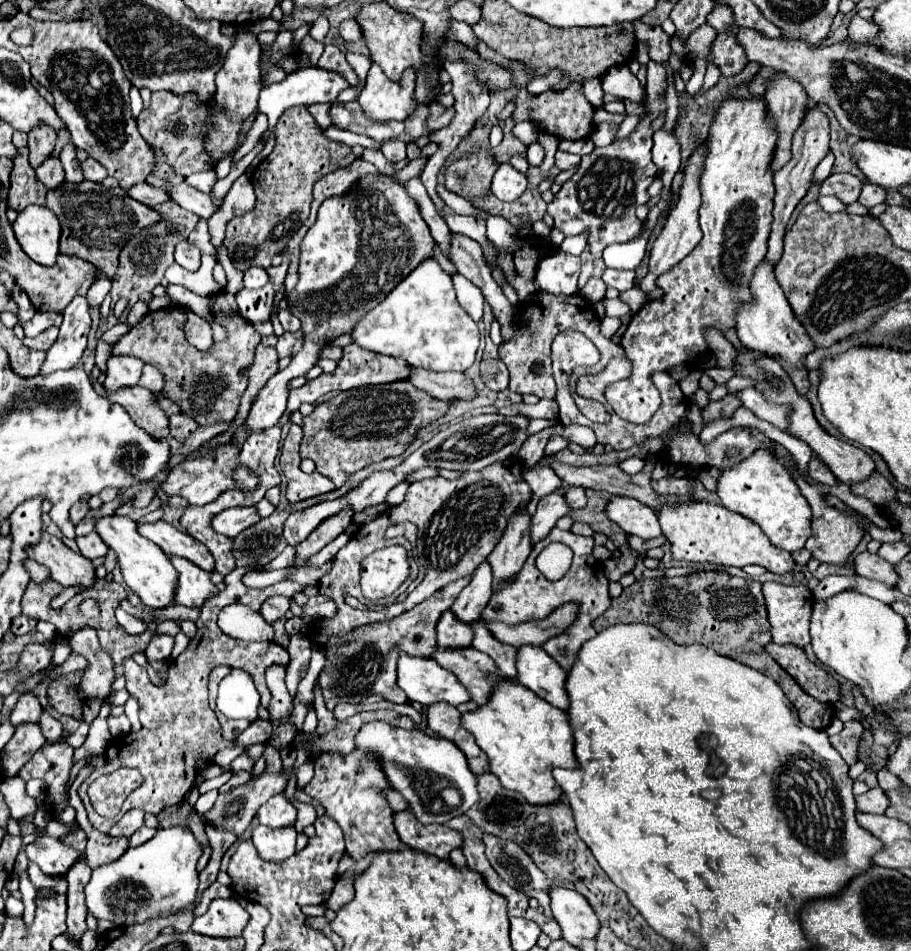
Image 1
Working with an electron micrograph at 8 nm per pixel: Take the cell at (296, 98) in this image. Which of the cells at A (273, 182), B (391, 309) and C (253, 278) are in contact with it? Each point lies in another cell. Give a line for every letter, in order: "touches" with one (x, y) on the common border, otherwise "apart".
A: touches (275, 134)
B: apart
C: apart

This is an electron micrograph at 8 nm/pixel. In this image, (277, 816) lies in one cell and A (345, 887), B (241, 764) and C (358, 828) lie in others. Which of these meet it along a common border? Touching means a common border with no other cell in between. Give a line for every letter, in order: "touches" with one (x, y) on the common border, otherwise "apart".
A: apart
B: apart
C: apart

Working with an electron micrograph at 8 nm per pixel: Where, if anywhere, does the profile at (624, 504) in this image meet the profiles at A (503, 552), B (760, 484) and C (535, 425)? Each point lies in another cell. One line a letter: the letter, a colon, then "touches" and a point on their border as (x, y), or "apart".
A: apart
B: apart
C: apart

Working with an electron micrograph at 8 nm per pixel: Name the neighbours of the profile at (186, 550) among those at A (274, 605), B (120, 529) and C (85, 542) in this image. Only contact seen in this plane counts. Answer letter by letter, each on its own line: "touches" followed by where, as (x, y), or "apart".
A: apart
B: touches (152, 542)
C: apart

